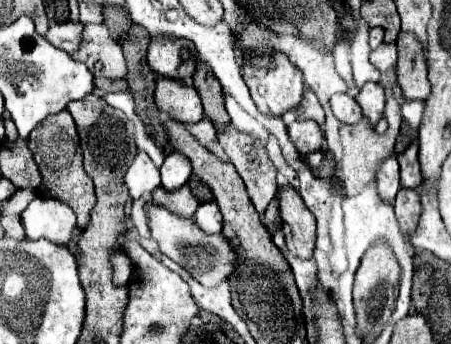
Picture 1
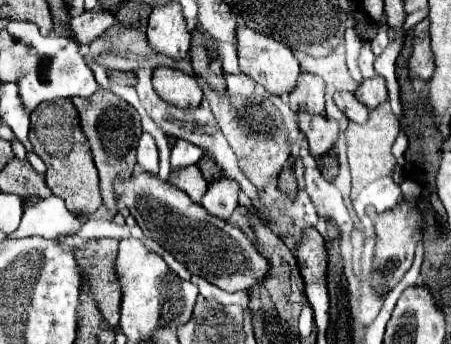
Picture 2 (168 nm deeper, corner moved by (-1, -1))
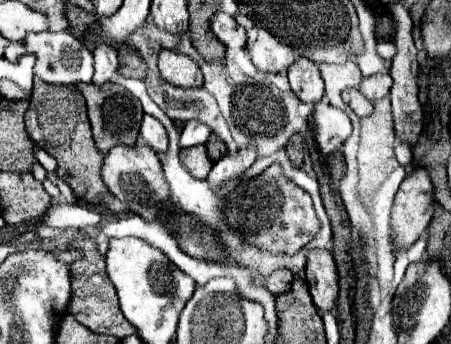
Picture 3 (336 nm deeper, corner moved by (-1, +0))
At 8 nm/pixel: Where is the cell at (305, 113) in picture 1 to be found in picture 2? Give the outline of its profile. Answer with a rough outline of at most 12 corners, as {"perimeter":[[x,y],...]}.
{"perimeter":[[302,74],[290,94],[294,112],[324,114],[324,82]]}

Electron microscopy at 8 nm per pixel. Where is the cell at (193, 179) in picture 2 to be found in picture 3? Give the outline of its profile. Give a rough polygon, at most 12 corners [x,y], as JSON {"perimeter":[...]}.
{"perimeter":[[204,147],[180,149],[196,179],[206,179],[212,161]]}

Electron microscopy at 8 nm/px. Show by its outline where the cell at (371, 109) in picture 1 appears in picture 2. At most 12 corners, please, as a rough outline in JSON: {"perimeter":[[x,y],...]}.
{"perimeter":[[382,76],[364,80],[356,98],[368,108],[388,100]]}

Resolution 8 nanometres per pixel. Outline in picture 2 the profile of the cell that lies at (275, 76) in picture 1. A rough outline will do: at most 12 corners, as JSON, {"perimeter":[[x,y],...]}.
{"perimeter":[[236,30],[240,70],[270,94],[290,94],[300,66],[286,44]]}

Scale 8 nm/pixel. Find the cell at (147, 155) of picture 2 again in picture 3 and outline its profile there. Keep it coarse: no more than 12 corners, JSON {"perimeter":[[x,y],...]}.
{"perimeter":[[144,115],[138,143],[156,153],[168,149],[168,133],[152,115]]}

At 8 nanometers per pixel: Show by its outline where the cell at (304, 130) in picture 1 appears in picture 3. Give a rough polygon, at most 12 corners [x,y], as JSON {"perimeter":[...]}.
{"perimeter":[[326,97],[314,105],[316,143],[324,155],[352,133]]}

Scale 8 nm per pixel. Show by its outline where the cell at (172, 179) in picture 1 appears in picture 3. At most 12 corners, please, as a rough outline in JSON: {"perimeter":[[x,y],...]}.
{"perimeter":[[188,121],[180,135],[180,147],[204,145],[208,125]]}

